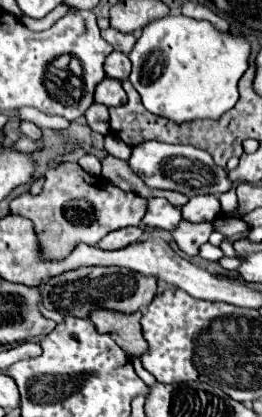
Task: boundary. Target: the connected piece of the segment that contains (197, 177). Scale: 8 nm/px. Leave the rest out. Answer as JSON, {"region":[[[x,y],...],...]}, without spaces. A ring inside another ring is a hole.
{"region":[[[145,140],[131,150],[131,158],[127,164],[133,172],[137,172],[137,176],[141,176],[141,180],[149,188],[175,190],[185,196],[193,196],[193,194],[219,196],[221,192],[231,188],[231,182],[225,176],[225,168],[219,168],[207,152],[195,146],[173,146],[157,140]]]}

